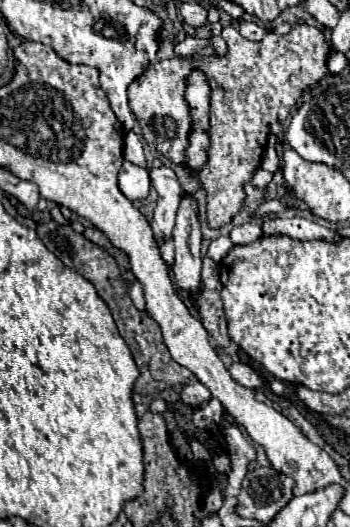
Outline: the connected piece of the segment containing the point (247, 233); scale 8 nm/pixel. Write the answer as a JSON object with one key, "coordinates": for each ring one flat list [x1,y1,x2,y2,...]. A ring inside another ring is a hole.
{"coordinates":[[242,224,230,232,230,240,234,244,250,244,262,236,262,228,258,224]]}

